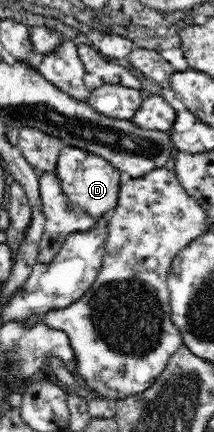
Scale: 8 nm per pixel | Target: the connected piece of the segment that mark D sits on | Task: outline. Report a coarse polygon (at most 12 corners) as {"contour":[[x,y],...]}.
{"contour":[[71,146],[59,152],[63,192],[91,217],[117,205],[121,172]]}

